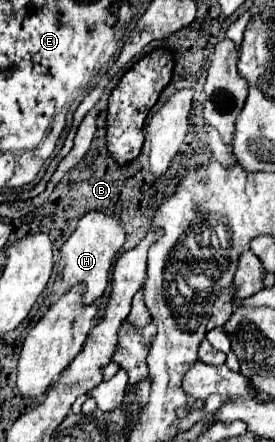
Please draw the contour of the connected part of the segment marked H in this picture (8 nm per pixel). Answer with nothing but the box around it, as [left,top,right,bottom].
[60,211,124,303]

